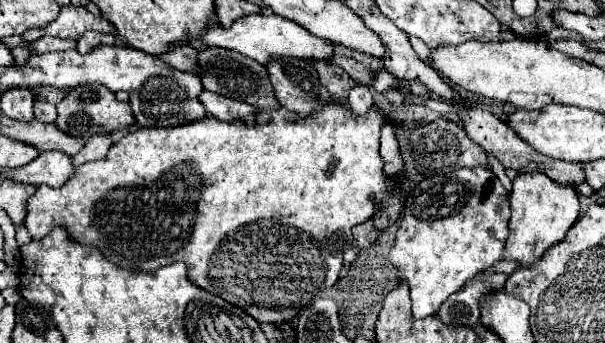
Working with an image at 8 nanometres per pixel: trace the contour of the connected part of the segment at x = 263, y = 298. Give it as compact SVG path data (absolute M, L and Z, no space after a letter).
M338 102L324 106L320 110L320 118L318 116L310 116L310 118L294 116L294 118L296 120L268 122L264 116L260 116L256 120L258 124L244 126L244 122L240 120L220 122L210 116L208 120L196 120L196 124L184 124L180 128L150 128L150 130L138 128L136 132L126 134L118 144L110 148L110 158L102 158L78 166L62 188L38 186L34 196L28 200L28 216L24 220L24 226L28 228L34 240L42 240L52 230L52 226L66 228L74 242L98 248L108 262L124 270L150 272L172 262L184 262L188 266L188 278L198 288L216 294L226 302L242 308L260 324L290 322L298 316L300 310L304 310L310 304L310 300L320 290L326 290L336 284L342 268L342 254L352 246L352 226L366 222L374 214L374 202L370 202L370 196L374 196L380 202L384 196L392 192L392 188L386 186L382 174L384 162L380 158L378 146L380 146L380 126L384 124L384 116L382 112L376 112L376 106L372 106L366 116L356 116L348 104Z

